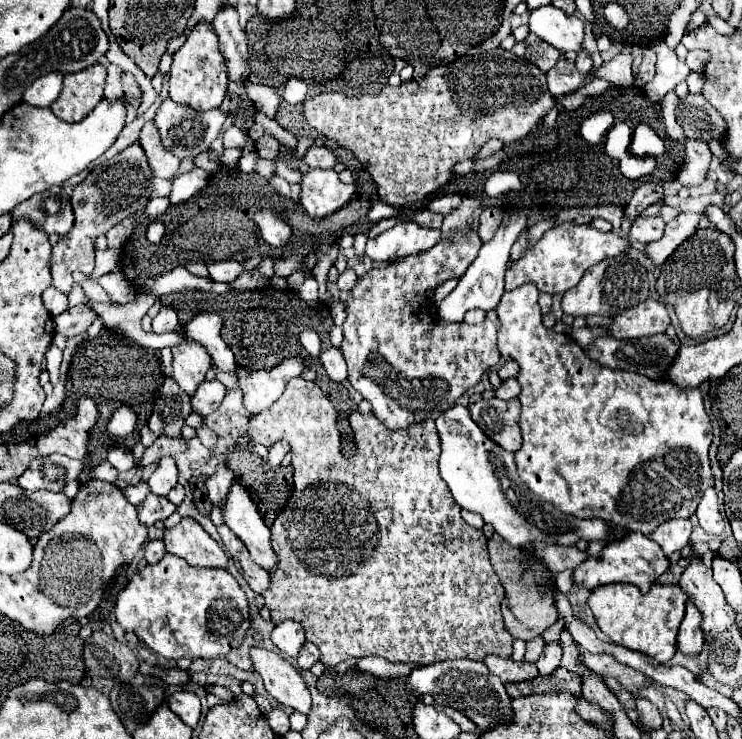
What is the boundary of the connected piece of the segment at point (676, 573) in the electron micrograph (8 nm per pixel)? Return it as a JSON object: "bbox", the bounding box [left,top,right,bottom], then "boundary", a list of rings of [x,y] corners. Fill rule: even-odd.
{"bbox":[657,559,689,585],"boundary":[[[679,559],[675,565],[671,565],[657,581],[659,583],[663,583],[663,585],[675,585],[675,583],[679,583],[679,577],[681,577],[681,573],[683,573],[683,569],[689,565],[689,559]]]}

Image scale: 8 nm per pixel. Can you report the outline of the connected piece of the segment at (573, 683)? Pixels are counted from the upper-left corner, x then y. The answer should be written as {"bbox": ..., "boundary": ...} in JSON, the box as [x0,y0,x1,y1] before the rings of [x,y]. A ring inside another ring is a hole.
{"bbox":[533,667,581,695],"boundary":[[[557,667],[559,671],[553,671],[553,675],[537,677],[537,687],[533,687],[535,693],[547,693],[547,691],[569,691],[573,695],[581,695],[581,677],[565,667]]]}

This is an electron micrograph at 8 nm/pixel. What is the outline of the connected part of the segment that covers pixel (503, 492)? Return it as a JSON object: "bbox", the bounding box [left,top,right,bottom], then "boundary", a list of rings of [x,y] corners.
{"bbox":[437,405,607,547],"boundary":[[[455,405],[437,417],[437,431],[441,435],[441,477],[449,485],[455,501],[473,513],[479,513],[485,523],[491,523],[495,531],[515,547],[527,547],[537,541],[549,541],[559,545],[575,545],[579,537],[603,539],[607,535],[607,523],[601,519],[577,519],[561,513],[551,503],[533,495],[519,479],[513,453],[503,451],[497,443],[487,439],[481,429],[469,419],[469,411],[463,405]]]}

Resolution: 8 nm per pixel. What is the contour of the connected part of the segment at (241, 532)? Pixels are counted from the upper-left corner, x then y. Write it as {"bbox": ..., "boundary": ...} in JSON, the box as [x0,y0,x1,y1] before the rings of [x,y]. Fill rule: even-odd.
{"bbox":[221,479,277,569],"boundary":[[[233,479],[229,495],[221,505],[221,511],[223,511],[225,525],[233,529],[235,535],[241,537],[253,561],[265,569],[275,567],[277,555],[271,549],[271,531],[263,523],[263,517],[259,515],[257,505],[249,497],[247,489],[237,479]]]}

